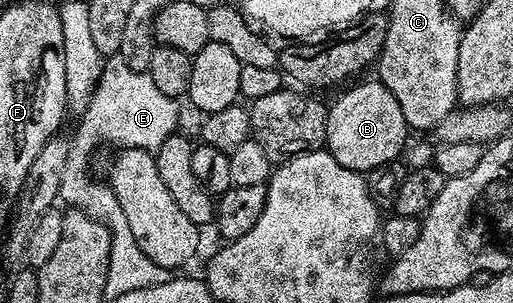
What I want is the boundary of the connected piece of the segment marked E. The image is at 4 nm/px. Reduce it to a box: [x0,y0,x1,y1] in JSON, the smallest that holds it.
[66,55,181,177]

